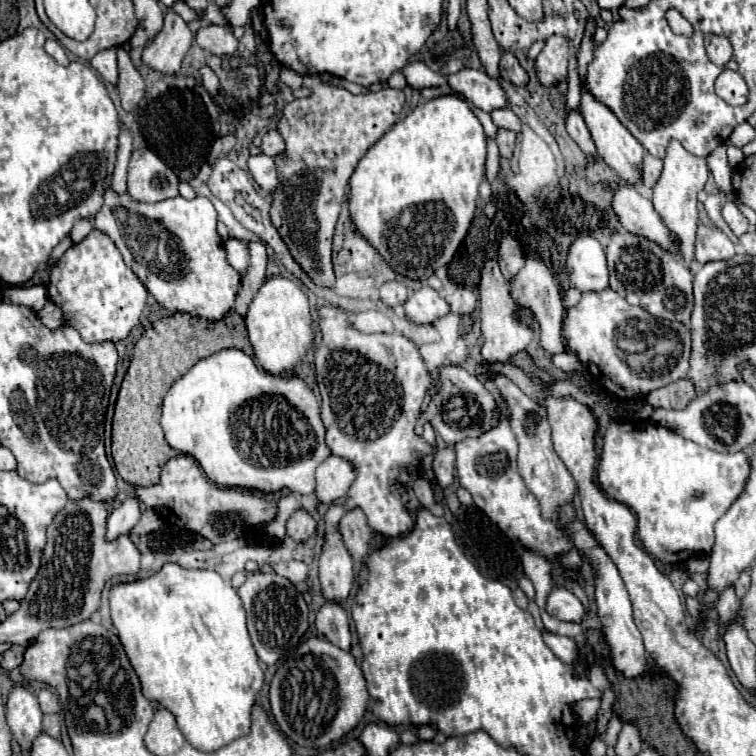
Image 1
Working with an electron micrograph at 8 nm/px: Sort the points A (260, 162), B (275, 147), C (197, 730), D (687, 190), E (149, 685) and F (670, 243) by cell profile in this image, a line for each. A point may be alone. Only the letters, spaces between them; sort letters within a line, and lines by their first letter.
A
B
C E
D
F

